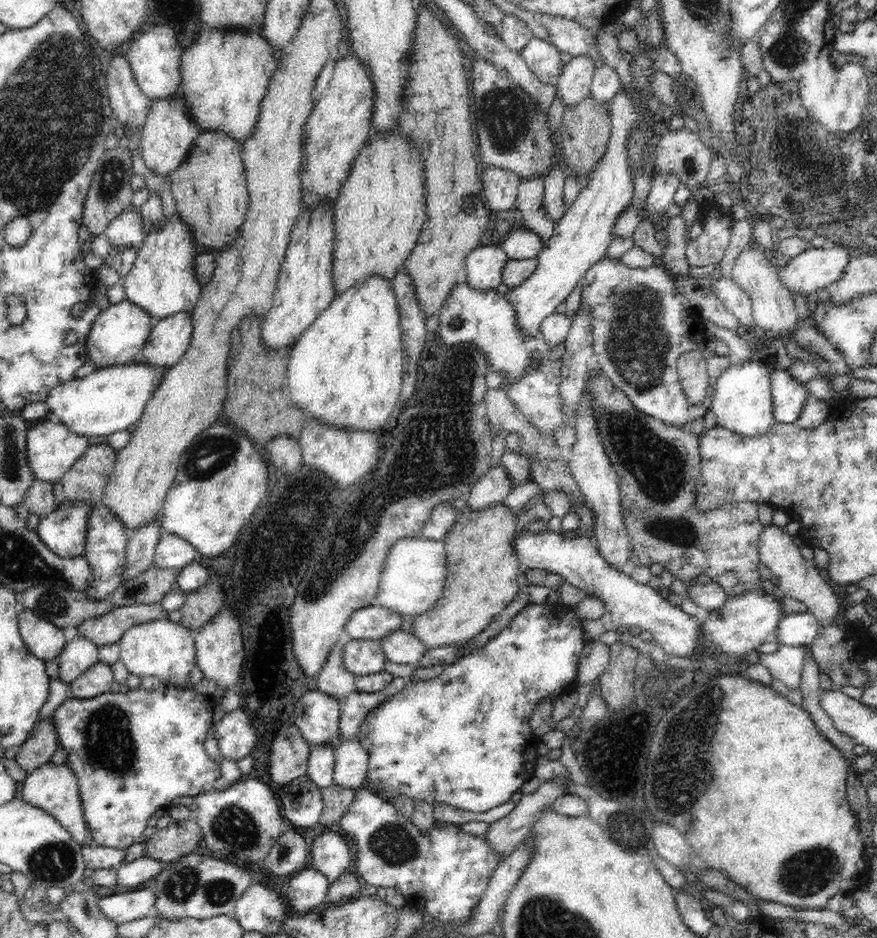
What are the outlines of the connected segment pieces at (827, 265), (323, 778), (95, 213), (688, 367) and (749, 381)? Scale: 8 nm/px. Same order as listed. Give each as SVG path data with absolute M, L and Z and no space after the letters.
M835 244L832 250L814 248L798 254L784 267L777 269L781 283L790 291L810 297L820 288L836 282L849 265L848 252Z
M331 743L312 746L309 752L307 775L318 789L329 788L333 784L335 750Z
M116 147L104 150L100 158L96 173L86 194L84 212L82 214L82 226L86 228L92 238L105 232L112 220L131 207L131 199L134 194L131 188L131 178L134 175L132 168L132 153L126 148Z
M701 350L685 352L677 360L678 377L682 391L690 405L697 405L704 400L708 385L709 372L707 360Z
M734 361L718 377L711 407L716 422L724 429L742 437L760 437L773 424L773 398L771 393L771 367L761 361Z

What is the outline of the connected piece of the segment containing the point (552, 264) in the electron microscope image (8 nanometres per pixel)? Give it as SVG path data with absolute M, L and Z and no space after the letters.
M620 87L608 109L612 118L612 136L607 142L606 154L595 163L595 170L589 175L584 189L569 206L565 216L560 218L554 234L540 250L536 257L538 266L535 271L520 286L511 288L505 294L515 311L516 329L524 337L532 337L538 333L542 322L556 313L558 305L565 302L590 266L606 257L614 240L614 224L632 204L636 168L629 165L627 138L640 116L640 108L632 100L632 96Z

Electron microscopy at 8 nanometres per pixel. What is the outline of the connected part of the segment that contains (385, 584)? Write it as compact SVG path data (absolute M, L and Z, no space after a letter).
M416 536L401 538L394 543L386 557L376 597L384 608L415 617L434 608L442 598L446 579L444 539L419 539Z

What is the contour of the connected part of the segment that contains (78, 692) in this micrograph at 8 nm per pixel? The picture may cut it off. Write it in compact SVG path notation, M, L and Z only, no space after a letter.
M100 661L76 678L70 684L70 691L74 699L95 698L109 692L114 682L111 666Z

